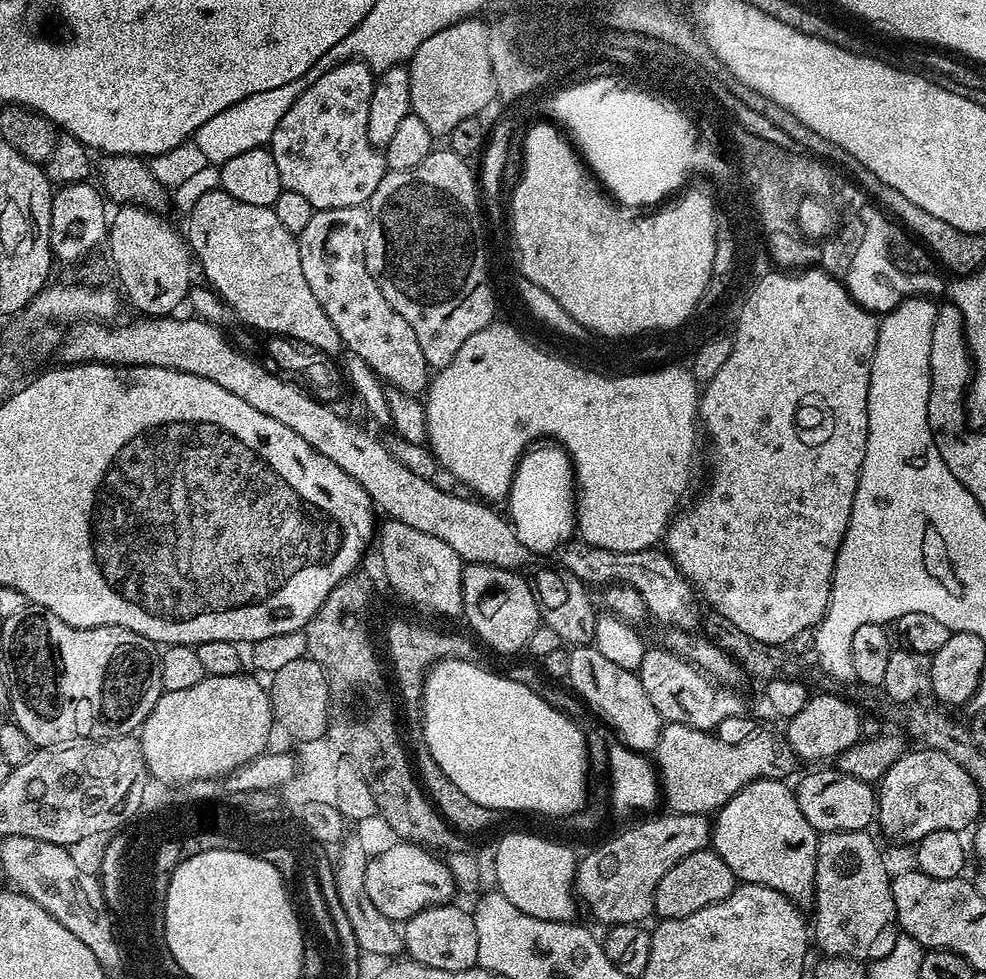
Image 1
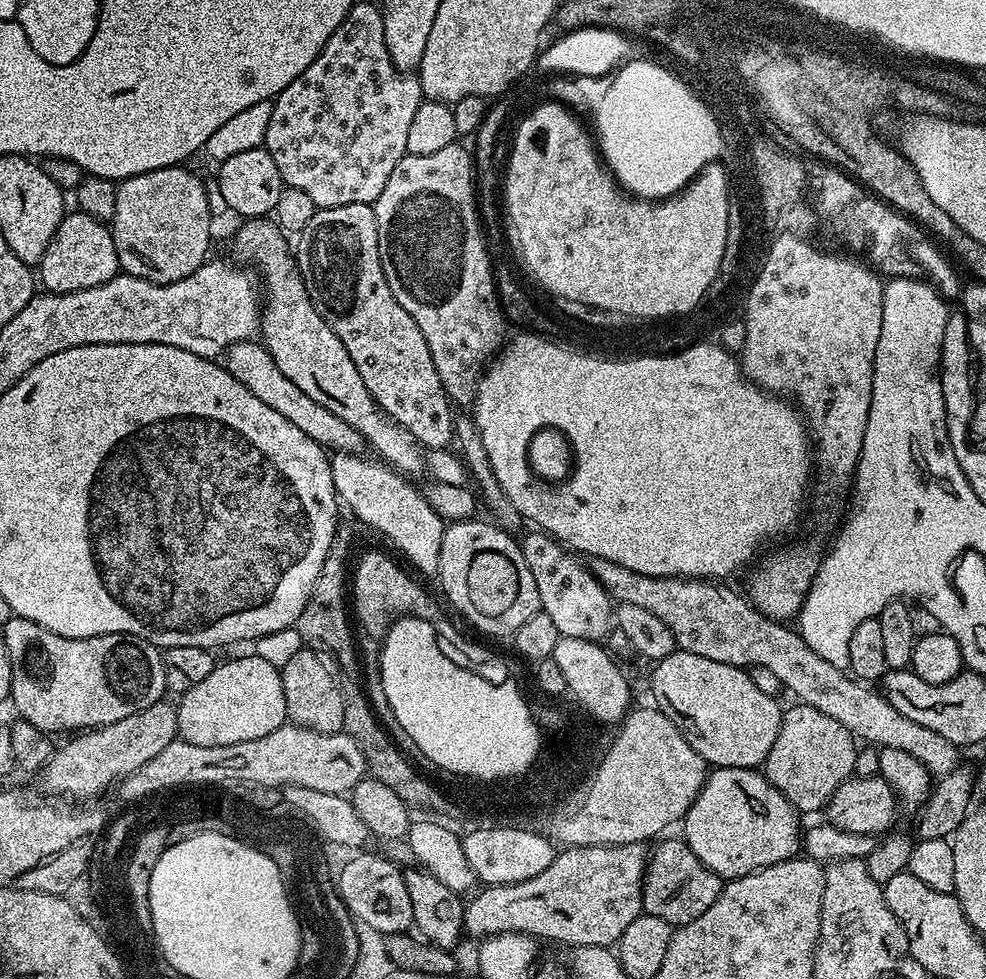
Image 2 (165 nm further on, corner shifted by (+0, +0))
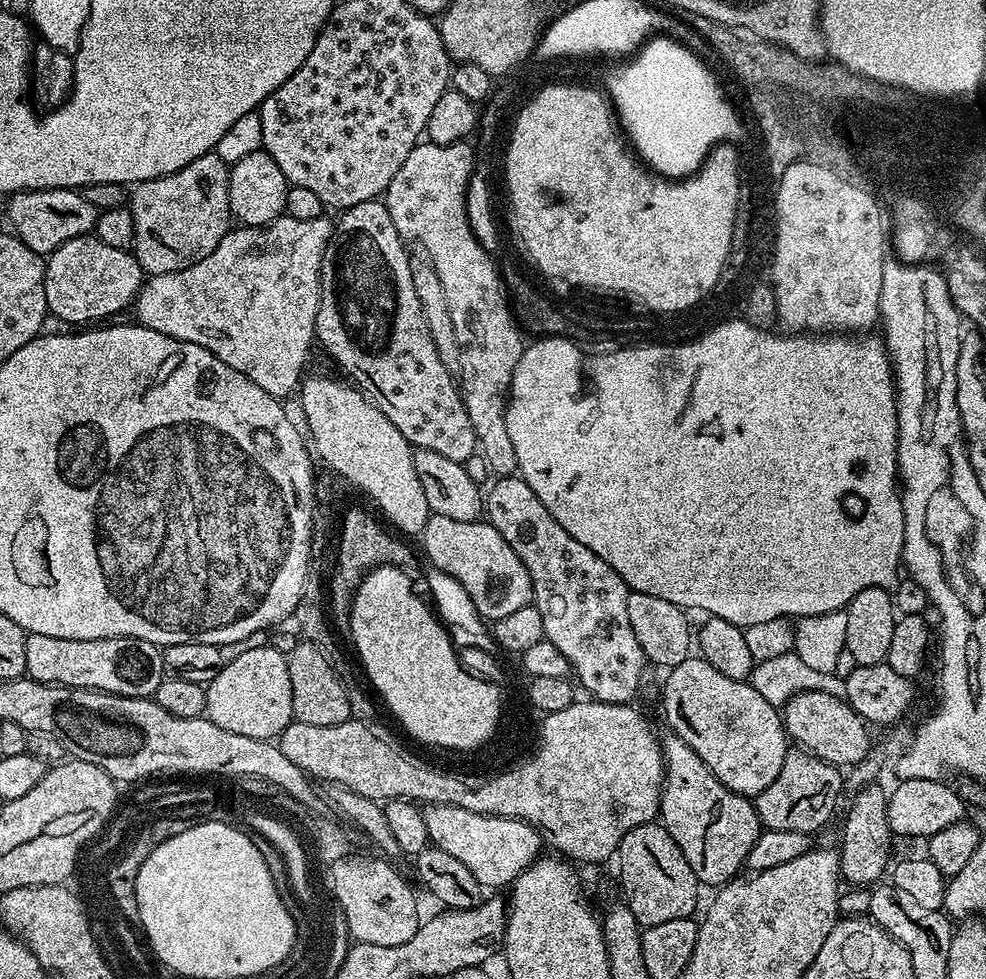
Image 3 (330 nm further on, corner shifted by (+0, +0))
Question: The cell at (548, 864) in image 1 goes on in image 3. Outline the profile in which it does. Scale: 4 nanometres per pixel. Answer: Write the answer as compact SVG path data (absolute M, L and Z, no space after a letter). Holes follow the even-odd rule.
M441 804L425 807L423 813L429 841L458 858L485 889L511 885L541 855L540 836L521 820L474 814L470 810Z

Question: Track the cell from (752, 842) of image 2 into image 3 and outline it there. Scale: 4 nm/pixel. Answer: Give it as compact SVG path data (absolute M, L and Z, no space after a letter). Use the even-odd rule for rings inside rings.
M675 734L663 737L662 751L666 767L664 790L660 794L659 823L663 824L670 838L678 842L678 850L686 854L686 862L690 862L690 870L694 870L696 879L701 885L723 886L739 873L736 872L739 868L745 867L750 850L760 837L762 825L756 813L755 803L749 797L740 796L737 792L722 786L722 782L714 778L714 774L705 766L702 758L698 758L698 754L694 754L694 750L690 750L690 746L686 746L686 742L682 742L682 738L678 738Z

